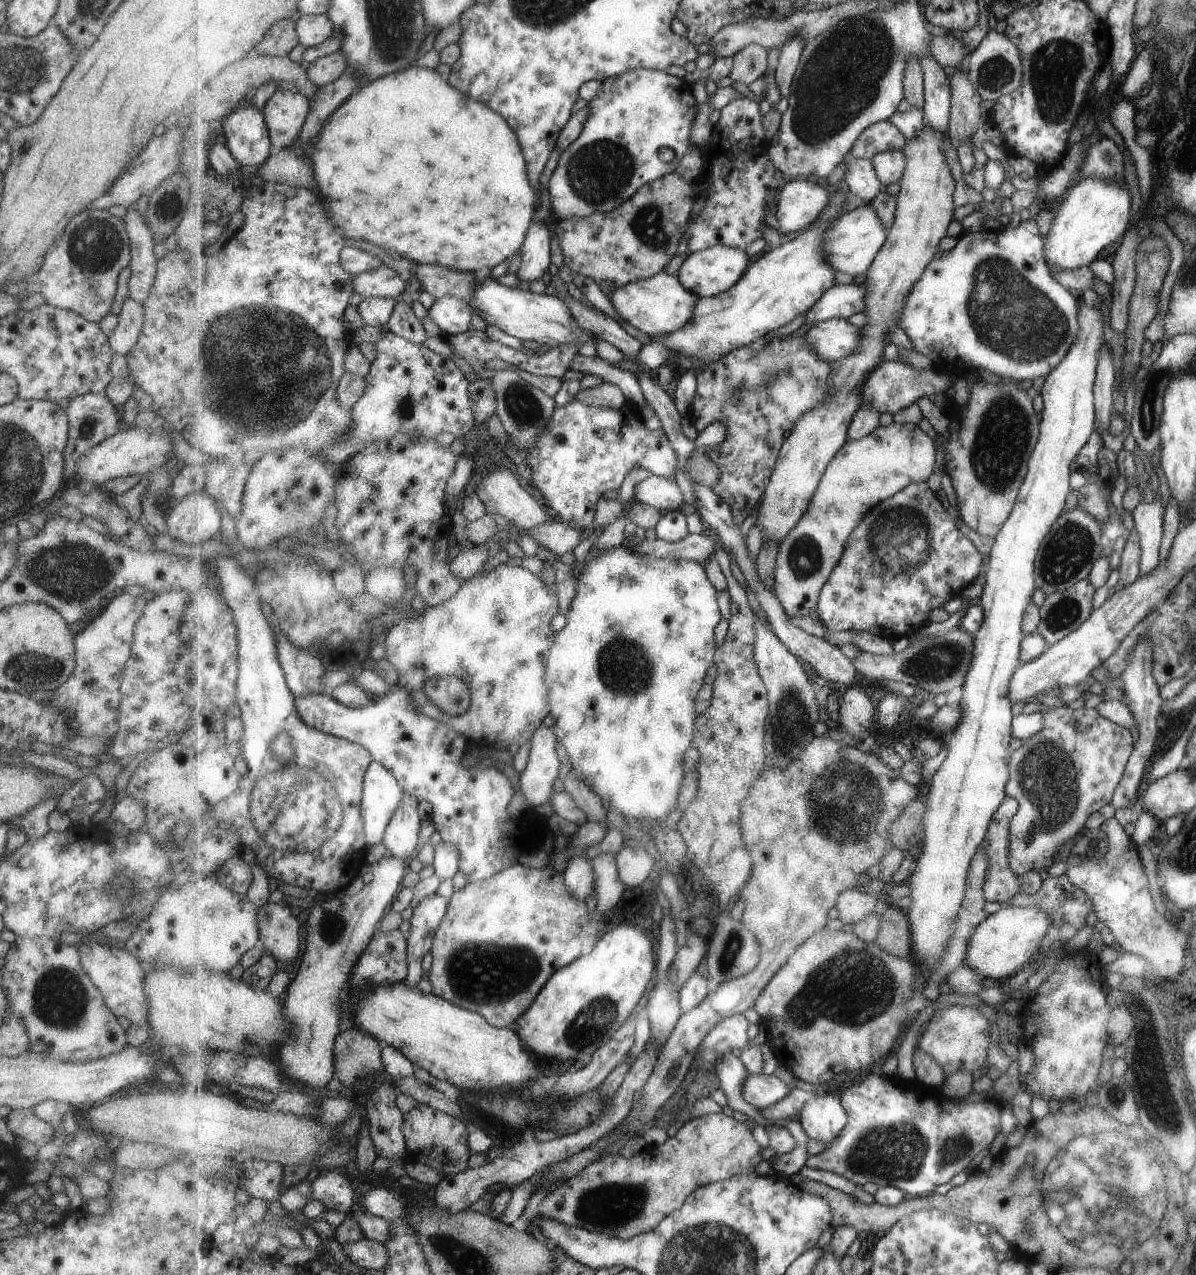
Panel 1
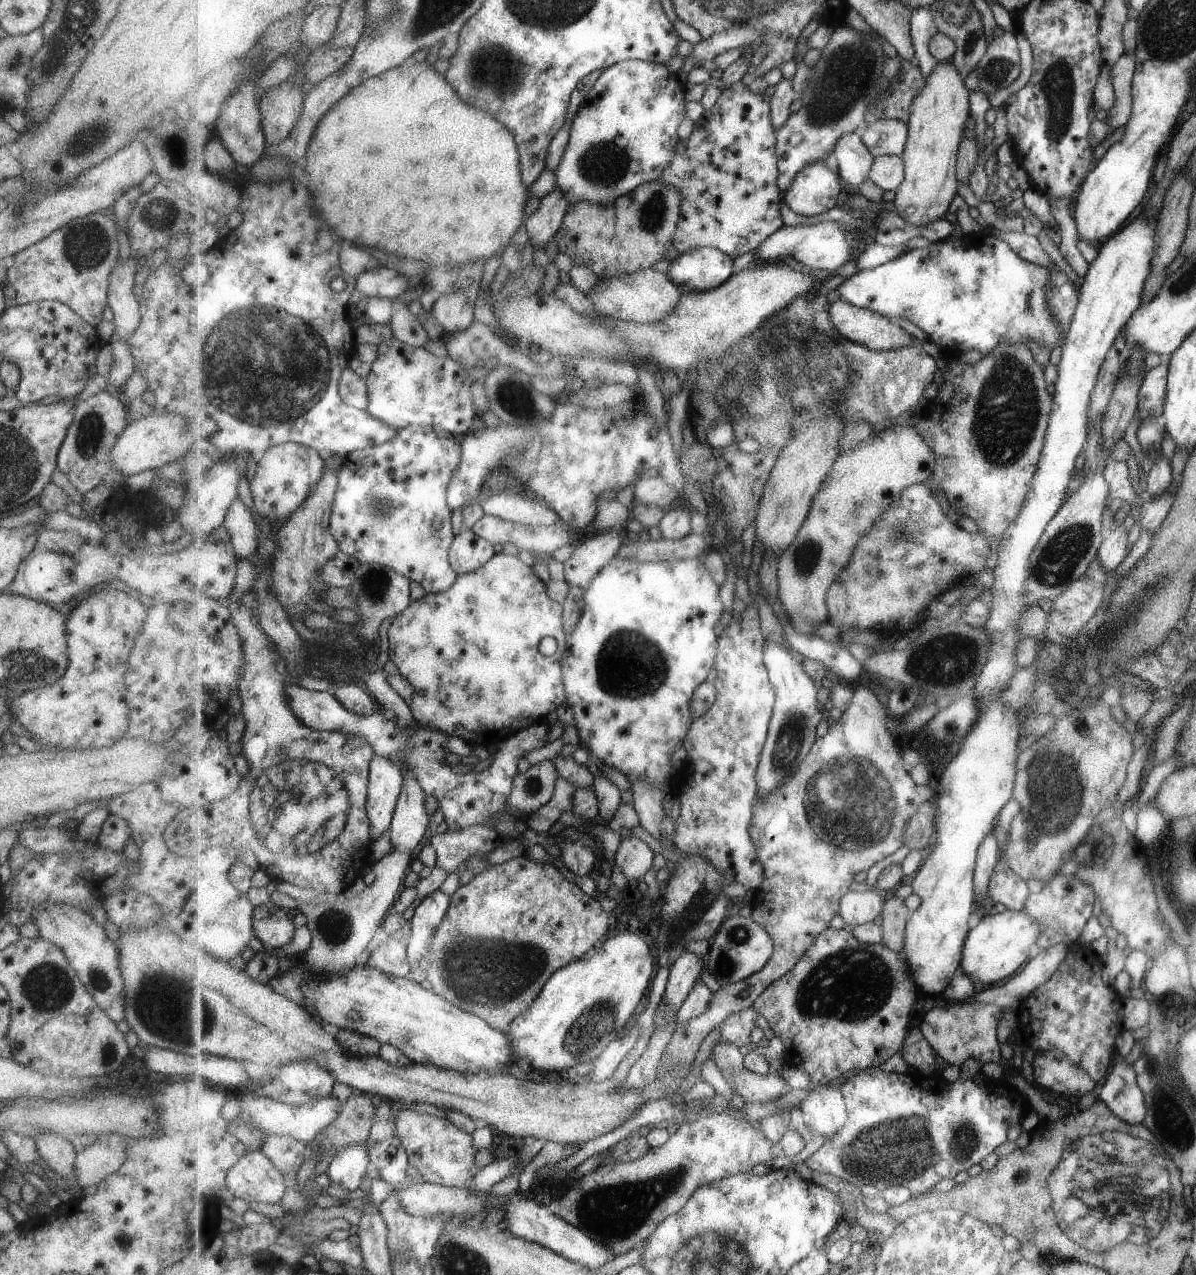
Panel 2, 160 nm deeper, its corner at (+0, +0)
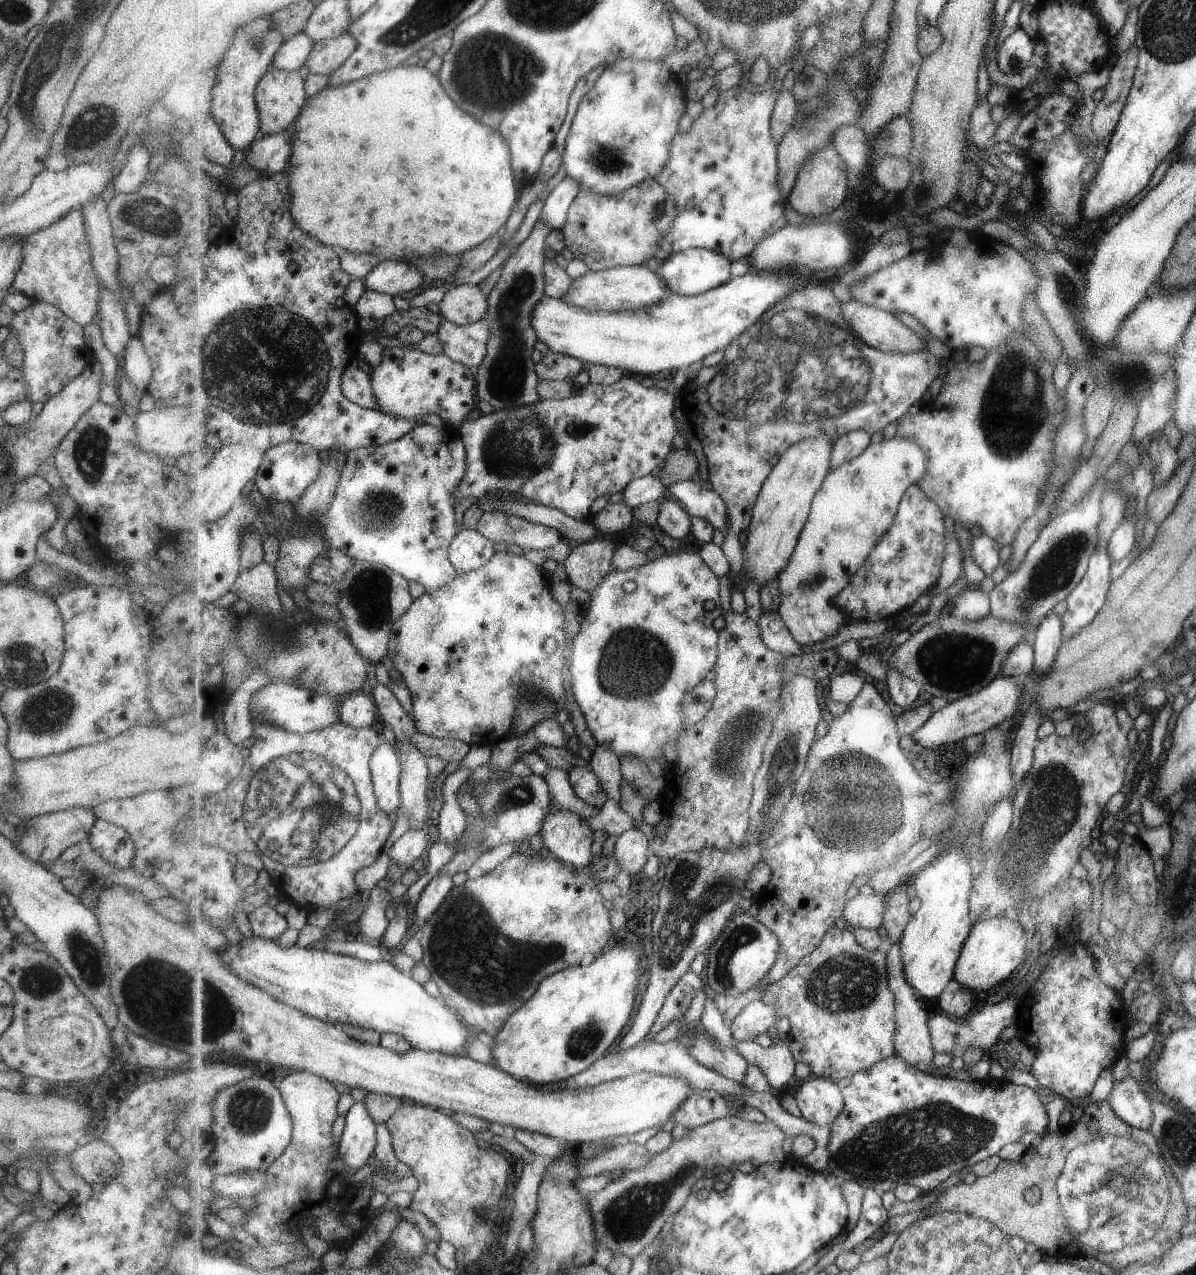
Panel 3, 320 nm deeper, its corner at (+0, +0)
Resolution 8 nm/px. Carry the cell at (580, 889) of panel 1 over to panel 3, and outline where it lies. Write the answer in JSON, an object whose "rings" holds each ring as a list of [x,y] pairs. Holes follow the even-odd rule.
{"rings":[[[552,804],[542,825],[541,834],[548,853],[579,868],[593,862],[593,822]]]}

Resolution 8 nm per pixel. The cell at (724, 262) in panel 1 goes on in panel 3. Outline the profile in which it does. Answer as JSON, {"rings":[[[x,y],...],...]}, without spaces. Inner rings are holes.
{"rings":[[[699,247],[683,249],[681,252],[669,255],[662,261],[656,272],[670,286],[670,290],[673,293],[698,295],[731,280],[732,261],[716,250]]]}

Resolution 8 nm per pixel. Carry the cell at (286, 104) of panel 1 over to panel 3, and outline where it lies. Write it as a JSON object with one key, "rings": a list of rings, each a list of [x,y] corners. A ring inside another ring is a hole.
{"rings":[[[269,70],[259,81],[256,88],[256,101],[260,110],[259,137],[274,135],[293,127],[308,100],[305,92],[305,80],[299,71]]]}

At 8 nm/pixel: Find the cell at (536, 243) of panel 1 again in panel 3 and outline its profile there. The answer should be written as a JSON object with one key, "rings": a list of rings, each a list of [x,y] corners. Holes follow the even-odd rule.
{"rings":[[[565,176],[547,196],[539,221],[552,230],[561,230],[567,222],[570,206],[581,191],[581,186],[572,176]]]}

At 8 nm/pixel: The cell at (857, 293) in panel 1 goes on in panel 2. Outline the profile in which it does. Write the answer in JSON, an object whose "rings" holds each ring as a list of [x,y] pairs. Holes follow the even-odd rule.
{"rings":[[[985,229],[963,235],[957,241],[943,239],[926,248],[911,250],[909,254],[874,268],[857,269],[836,291],[839,301],[847,302],[855,308],[871,310],[894,323],[897,323],[898,318],[905,318],[923,330],[928,339],[927,345],[935,344],[946,356],[971,349],[987,356],[997,350],[997,344],[1025,344],[1029,348],[1031,340],[1043,348],[1053,350],[1062,342],[1053,314],[1047,310],[1045,302],[1049,294],[1048,270],[1021,259],[1007,242],[999,240]]]}

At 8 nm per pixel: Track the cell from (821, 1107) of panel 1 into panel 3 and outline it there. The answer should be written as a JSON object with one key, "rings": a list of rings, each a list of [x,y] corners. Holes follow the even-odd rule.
{"rings":[[[812,1076],[796,1092],[798,1108],[803,1117],[819,1126],[832,1126],[845,1108],[838,1081]]]}

